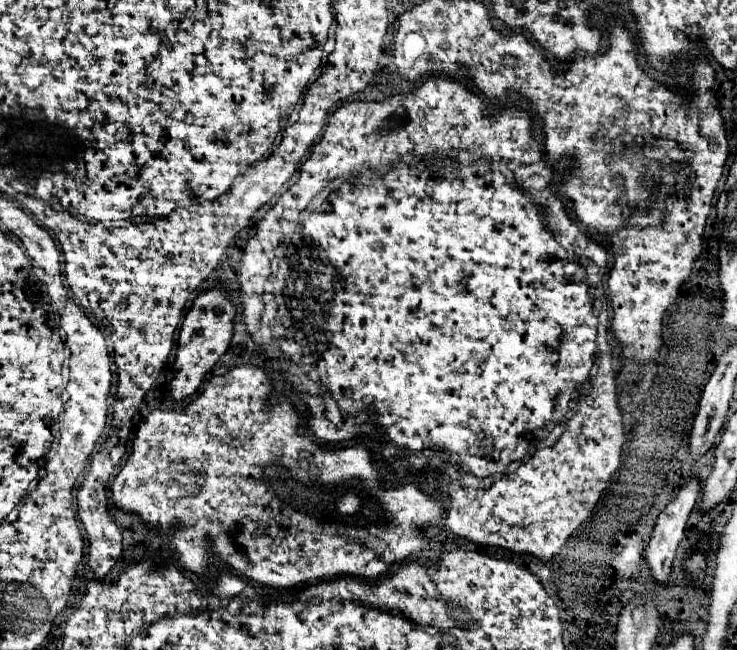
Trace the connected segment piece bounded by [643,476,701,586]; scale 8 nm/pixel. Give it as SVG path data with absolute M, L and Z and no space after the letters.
M693 476L693 478L689 480L689 484L685 484L685 486L681 488L679 496L659 514L659 520L657 520L657 524L655 524L653 536L651 536L651 540L649 540L649 546L647 546L645 552L643 552L643 560L647 562L647 568L649 568L651 576L653 576L653 580L655 580L657 584L661 584L661 586L667 586L667 582L669 582L669 574L671 574L671 568L673 568L673 560L675 560L677 546L679 546L679 542L681 542L683 536L685 536L687 518L689 518L689 514L691 514L691 510L693 510L693 506L695 506L695 500L697 500L697 496L699 496L699 490L701 490L699 484L701 484L701 482L699 482L699 476Z

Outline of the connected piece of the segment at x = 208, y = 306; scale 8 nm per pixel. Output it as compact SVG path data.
M219 286L203 292L193 302L193 308L187 312L183 326L181 326L181 334L179 334L177 360L173 366L175 370L173 370L173 380L169 384L169 394L173 400L183 400L191 396L203 382L205 374L225 354L231 342L231 336L233 336L233 318L235 318L235 306L229 302L227 290Z

